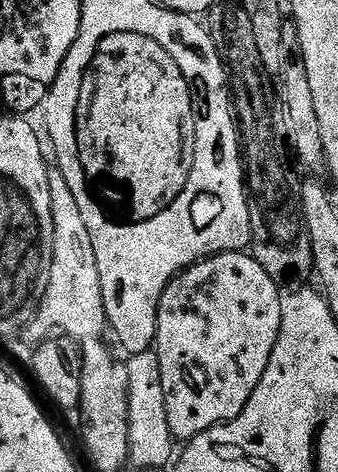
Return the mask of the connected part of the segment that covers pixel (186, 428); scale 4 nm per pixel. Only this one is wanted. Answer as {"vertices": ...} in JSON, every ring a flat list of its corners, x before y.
{"vertices":[[223,252,212,258,203,258,196,265,177,274,166,286,158,309,158,331,156,332,156,353,160,360,160,380,164,380,164,408,168,408,168,428,175,439,189,440,221,422,231,422,244,412,252,392,256,392,256,384,260,384,260,376,264,376,264,368,268,368,268,360,272,356,272,348,276,348,276,340,280,336,280,320,284,294,278,291,279,283,273,274,264,272,260,264,246,252]]}

